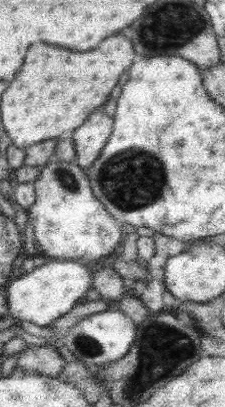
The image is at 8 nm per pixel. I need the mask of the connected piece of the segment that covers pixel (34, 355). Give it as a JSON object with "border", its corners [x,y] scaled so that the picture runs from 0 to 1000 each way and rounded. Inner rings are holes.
{"border":[[[120,848],[111,860],[84,865],[71,902],[138,916],[253,929],[280,909],[280,894],[289,894],[280,877],[249,867],[231,848]]]}

